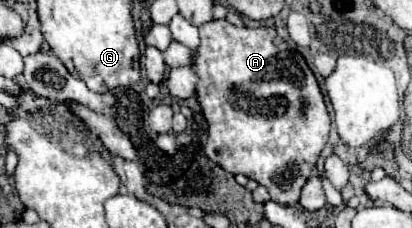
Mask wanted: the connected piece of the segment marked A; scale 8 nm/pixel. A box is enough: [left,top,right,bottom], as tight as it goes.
[163,20,331,206]

